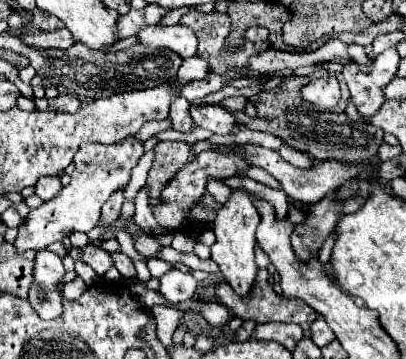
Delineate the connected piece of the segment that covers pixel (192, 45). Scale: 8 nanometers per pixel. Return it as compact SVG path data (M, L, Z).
M142 26L138 30L138 40L148 48L168 48L176 52L182 60L196 54L198 38L186 26Z

